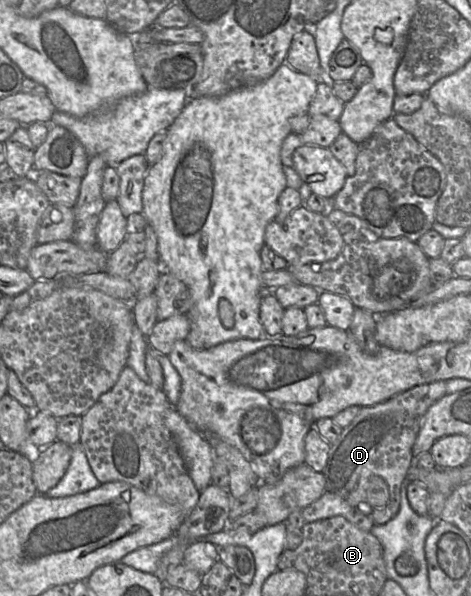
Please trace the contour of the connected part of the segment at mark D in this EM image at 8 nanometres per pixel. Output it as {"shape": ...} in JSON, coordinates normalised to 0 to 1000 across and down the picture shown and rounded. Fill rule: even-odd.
{"shape":[[[930,638],[879,648],[796,680],[766,683],[760,696],[703,745],[696,775],[684,790],[692,824],[713,827],[762,856],[775,847],[781,856],[769,852],[764,859],[788,862],[798,881],[837,869],[849,854],[854,812],[881,779],[875,752],[894,708],[909,686],[947,661],[947,639]],[[790,799],[809,800],[826,817],[828,839],[815,852],[781,847],[779,807]]]}

